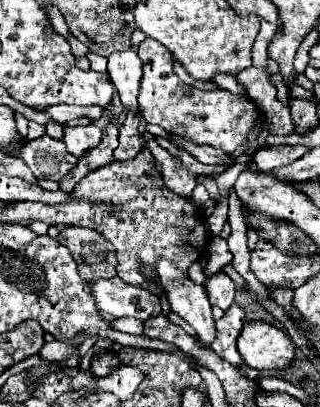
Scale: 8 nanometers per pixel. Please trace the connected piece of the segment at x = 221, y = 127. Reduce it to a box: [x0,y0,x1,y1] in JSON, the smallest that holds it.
[139,38,259,152]

